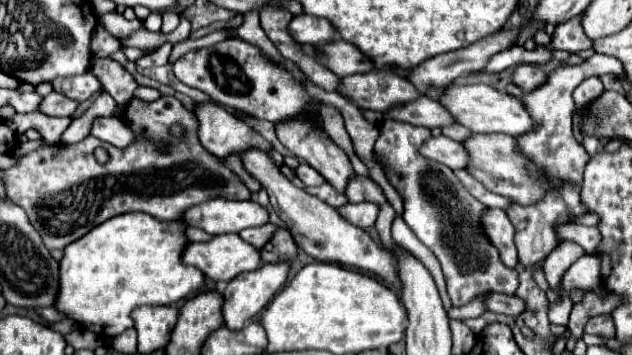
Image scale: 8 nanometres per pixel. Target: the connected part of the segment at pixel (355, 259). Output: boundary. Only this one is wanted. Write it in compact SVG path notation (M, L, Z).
M256 148L246 150L246 152L242 152L242 162L244 162L246 172L250 172L266 188L272 208L276 210L276 214L284 222L284 228L292 234L292 238L300 250L304 250L308 256L312 256L320 262L332 262L332 264L350 266L350 268L358 268L362 272L376 274L376 276L384 278L386 282L400 288L402 282L398 278L396 256L390 250L386 250L384 246L376 244L366 230L362 230L362 228L350 224L346 218L338 216L338 210L328 206L320 198L310 196L304 190L296 188L288 178L284 178L280 168L272 162L272 158L266 152L260 152Z

